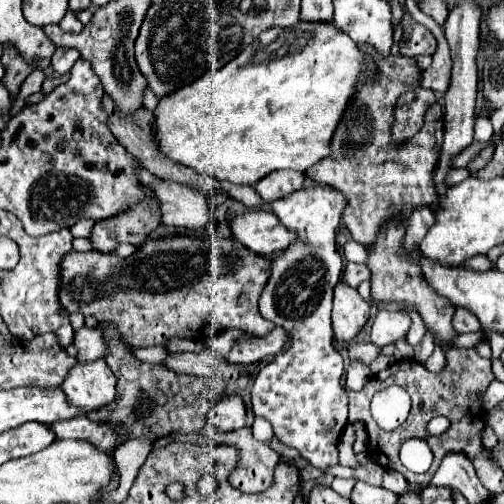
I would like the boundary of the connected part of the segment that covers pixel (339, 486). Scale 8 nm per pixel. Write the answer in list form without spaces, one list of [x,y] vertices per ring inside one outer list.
[[[334,479],[332,485],[330,485],[336,493],[340,493],[342,497],[350,497],[350,491],[354,487],[354,481],[352,479]]]

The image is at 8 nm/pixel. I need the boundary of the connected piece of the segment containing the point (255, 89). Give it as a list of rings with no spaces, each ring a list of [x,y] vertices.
[[[300,21],[292,29],[268,29],[258,37],[258,43],[250,43],[234,61],[216,73],[206,73],[160,97],[152,121],[154,141],[172,161],[236,185],[256,185],[262,177],[278,169],[304,173],[310,165],[326,157],[326,145],[364,69],[370,77],[376,75],[372,59],[360,57],[358,45],[332,23]]]

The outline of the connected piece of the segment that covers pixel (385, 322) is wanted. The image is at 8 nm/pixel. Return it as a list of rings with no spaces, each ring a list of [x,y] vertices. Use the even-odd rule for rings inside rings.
[[[378,311],[374,323],[372,323],[372,343],[378,347],[384,347],[388,343],[394,343],[398,339],[404,339],[410,329],[410,317],[404,313],[392,313],[392,311]]]

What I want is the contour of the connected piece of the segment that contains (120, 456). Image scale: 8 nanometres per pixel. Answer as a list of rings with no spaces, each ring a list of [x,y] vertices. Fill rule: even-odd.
[[[126,441],[124,445],[120,445],[114,453],[114,461],[118,461],[118,465],[124,465],[120,487],[116,489],[116,493],[104,493],[96,501],[122,503],[128,497],[128,491],[136,479],[136,473],[144,465],[150,451],[152,451],[152,441]]]

